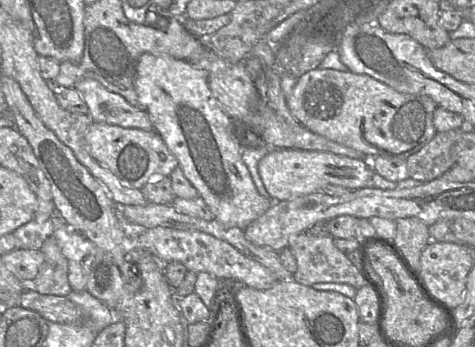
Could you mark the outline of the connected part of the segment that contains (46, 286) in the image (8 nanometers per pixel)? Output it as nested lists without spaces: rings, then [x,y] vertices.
[[[53,235],[46,239],[41,251],[44,255],[44,262],[31,289],[47,295],[67,296],[73,291],[68,277],[68,259],[63,255]]]

